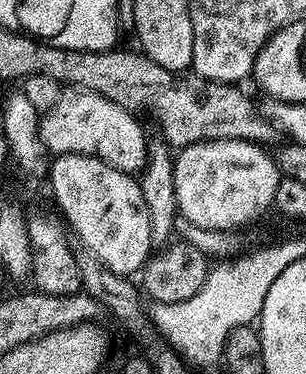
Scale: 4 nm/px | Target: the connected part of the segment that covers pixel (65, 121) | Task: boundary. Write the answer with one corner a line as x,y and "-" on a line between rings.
67,91
60,96
54,109
40,120
39,129
47,152
52,155
76,153
96,157
109,167
135,175
146,166
149,158
147,137
139,121
136,114
101,95

